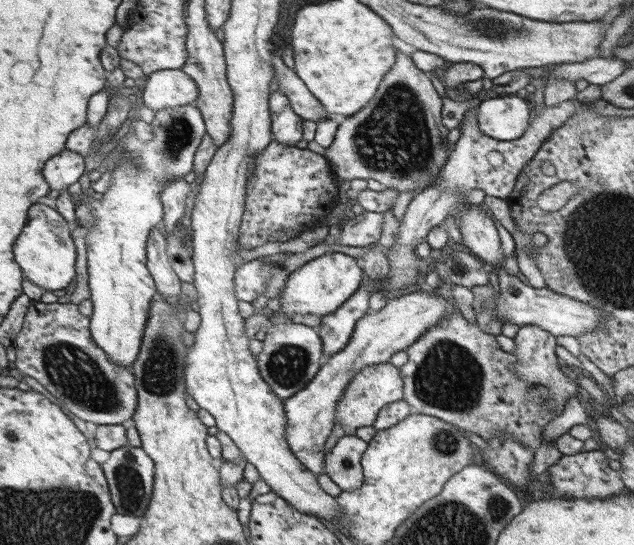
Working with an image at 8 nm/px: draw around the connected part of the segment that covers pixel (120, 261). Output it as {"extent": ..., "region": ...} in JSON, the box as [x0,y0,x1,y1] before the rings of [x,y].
{"extent":[89,105,208,368],"region":[[[196,105],[162,110],[156,113],[155,122],[152,123],[154,139],[143,145],[141,151],[133,152],[133,157],[122,158],[119,166],[113,172],[110,187],[101,201],[90,204],[96,207],[96,214],[100,220],[91,233],[89,233],[89,258],[91,259],[91,286],[92,300],[95,303],[91,330],[111,360],[119,365],[132,368],[139,361],[143,351],[145,335],[151,318],[151,309],[154,301],[160,296],[159,287],[149,267],[149,242],[155,227],[164,224],[167,214],[164,206],[162,192],[167,188],[167,183],[183,178],[184,175],[194,171],[196,153],[202,147],[204,135],[208,134],[207,119]]]}

